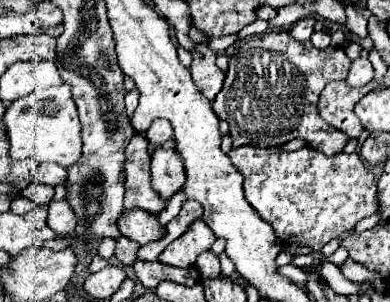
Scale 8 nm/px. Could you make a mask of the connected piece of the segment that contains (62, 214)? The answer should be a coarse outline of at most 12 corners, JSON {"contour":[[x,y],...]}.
{"contour":[[65,201],[49,203],[47,225],[73,235],[77,217]]}

